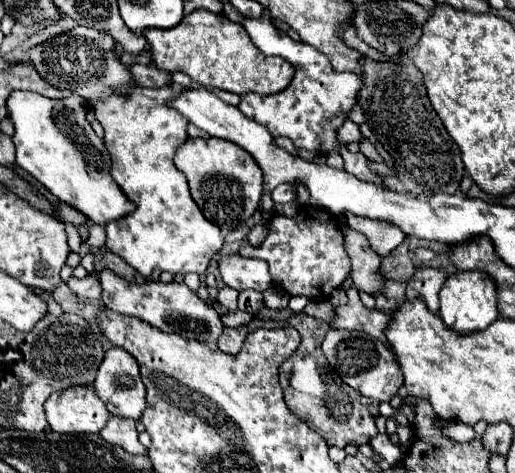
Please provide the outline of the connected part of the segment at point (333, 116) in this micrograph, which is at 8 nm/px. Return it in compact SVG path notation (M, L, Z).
M245 19L243 27L247 29L253 45L267 55L281 55L285 61L293 63L295 75L287 89L277 95L255 95L247 93L241 97L237 105L245 117L265 125L269 133L277 137L289 137L297 149L307 149L313 155L329 155L337 151L345 161L345 171L353 173L353 177L361 181L373 181L375 185L383 185L383 177L369 169L369 159L363 153L351 153L345 143L337 141L337 131L349 119L349 113L357 105L357 93L363 87L363 79L355 73L335 73L329 65L329 59L321 55L317 49L309 47L307 43L297 43L279 31L271 19Z

